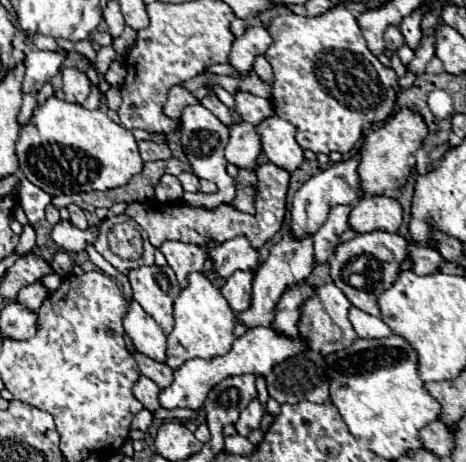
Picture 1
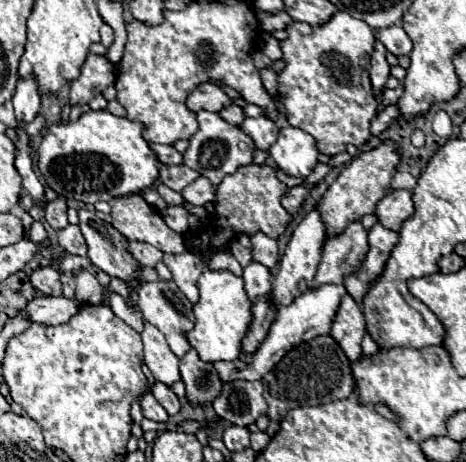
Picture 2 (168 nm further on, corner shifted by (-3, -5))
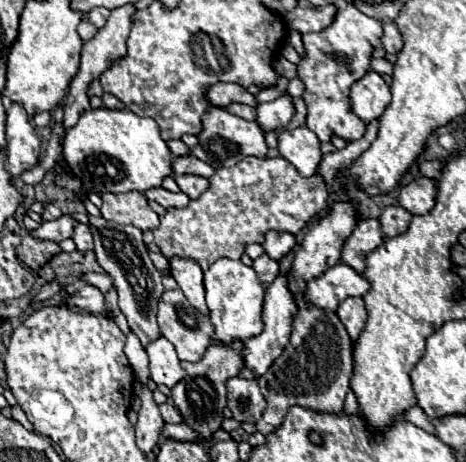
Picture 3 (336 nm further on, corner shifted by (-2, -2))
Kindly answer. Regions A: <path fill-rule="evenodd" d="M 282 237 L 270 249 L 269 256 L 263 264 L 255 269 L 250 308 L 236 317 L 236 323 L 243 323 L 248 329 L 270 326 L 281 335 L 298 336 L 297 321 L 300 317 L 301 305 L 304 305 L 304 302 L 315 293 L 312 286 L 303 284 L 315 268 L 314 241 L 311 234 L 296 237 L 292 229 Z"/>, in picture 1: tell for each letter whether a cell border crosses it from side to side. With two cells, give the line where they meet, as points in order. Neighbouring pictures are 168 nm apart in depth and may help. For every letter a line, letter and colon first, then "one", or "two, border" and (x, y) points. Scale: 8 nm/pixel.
A: two, border (302, 284), (297, 282), (284, 290), (274, 305), (269, 325)

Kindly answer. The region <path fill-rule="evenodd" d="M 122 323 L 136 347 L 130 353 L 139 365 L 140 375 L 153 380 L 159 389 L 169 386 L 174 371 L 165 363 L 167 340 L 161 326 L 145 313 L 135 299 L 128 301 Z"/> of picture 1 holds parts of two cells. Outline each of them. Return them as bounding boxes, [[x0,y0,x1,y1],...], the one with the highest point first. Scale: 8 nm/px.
[[122,299,167,363],[130,350,174,389]]

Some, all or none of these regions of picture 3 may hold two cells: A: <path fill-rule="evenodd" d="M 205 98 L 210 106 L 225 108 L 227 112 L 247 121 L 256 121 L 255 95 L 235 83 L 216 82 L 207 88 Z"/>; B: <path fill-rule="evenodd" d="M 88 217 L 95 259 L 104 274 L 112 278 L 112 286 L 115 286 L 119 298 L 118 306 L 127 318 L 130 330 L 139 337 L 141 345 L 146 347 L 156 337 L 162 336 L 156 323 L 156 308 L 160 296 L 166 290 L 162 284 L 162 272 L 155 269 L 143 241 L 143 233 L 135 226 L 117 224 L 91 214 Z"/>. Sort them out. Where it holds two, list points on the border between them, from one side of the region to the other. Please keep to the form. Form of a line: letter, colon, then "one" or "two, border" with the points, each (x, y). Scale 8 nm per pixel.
A: two, border (253, 107), (245, 103), (234, 102), (225, 108)
B: one

